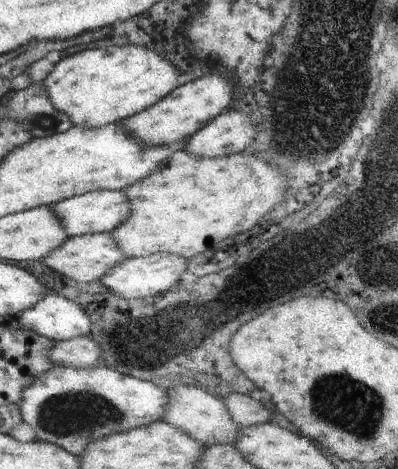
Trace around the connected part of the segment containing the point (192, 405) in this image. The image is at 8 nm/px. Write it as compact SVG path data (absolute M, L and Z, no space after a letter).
M192 386L169 388L166 392L167 407L163 416L164 422L179 428L204 447L213 444L234 444L239 425L232 420L230 411L224 406L222 399L208 394L204 389Z

